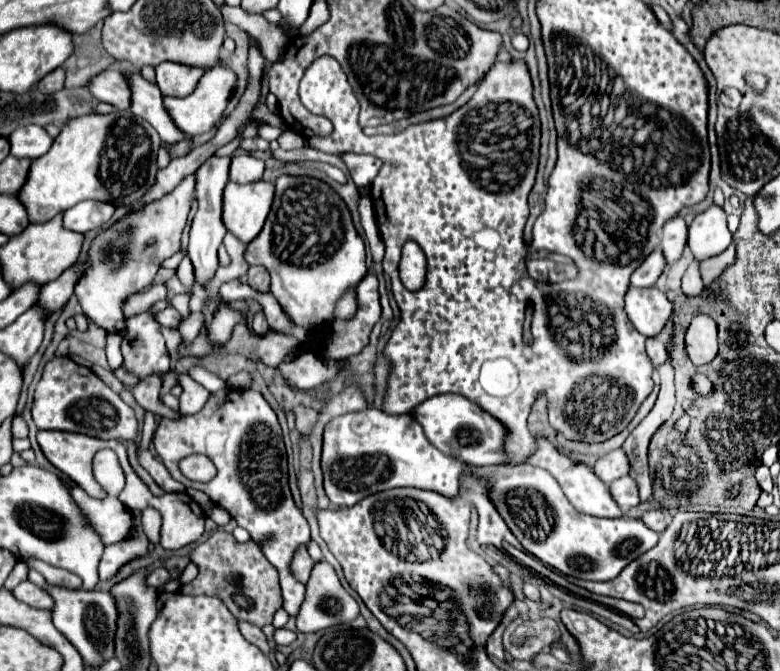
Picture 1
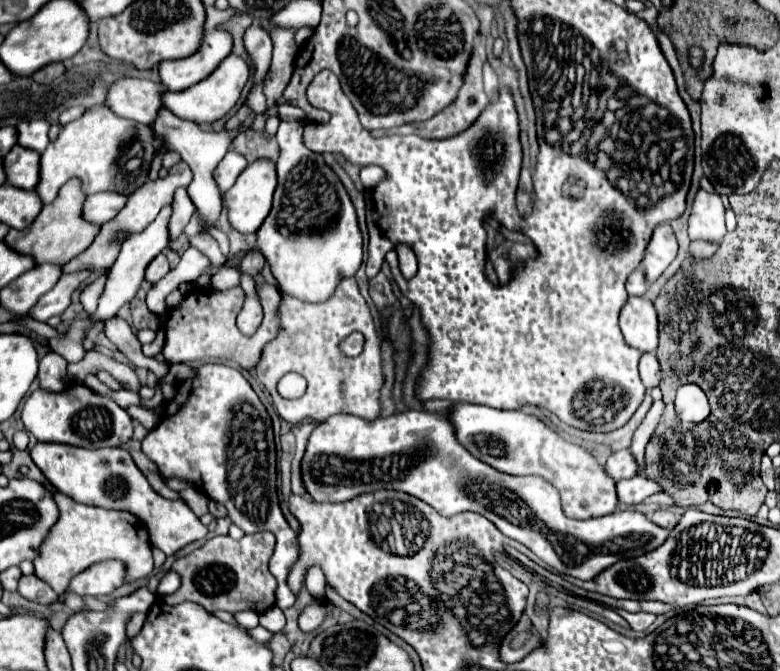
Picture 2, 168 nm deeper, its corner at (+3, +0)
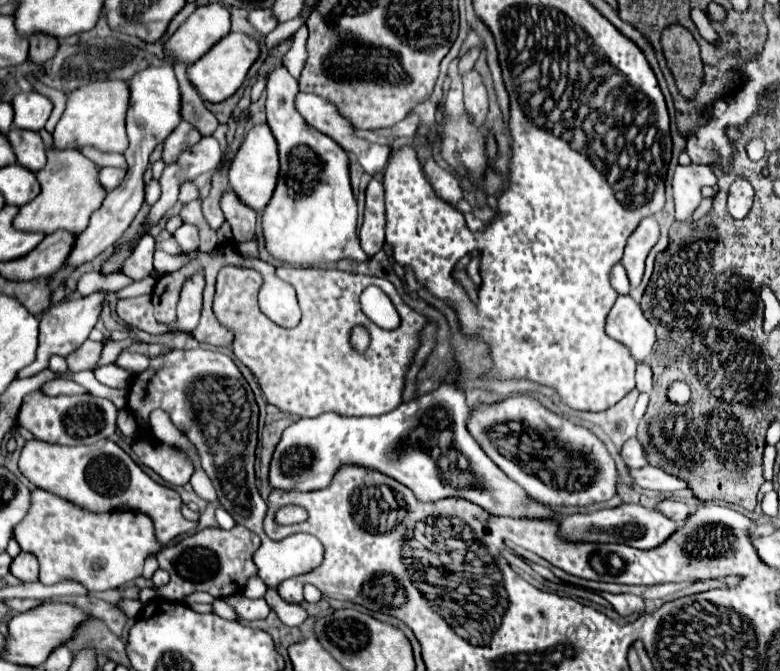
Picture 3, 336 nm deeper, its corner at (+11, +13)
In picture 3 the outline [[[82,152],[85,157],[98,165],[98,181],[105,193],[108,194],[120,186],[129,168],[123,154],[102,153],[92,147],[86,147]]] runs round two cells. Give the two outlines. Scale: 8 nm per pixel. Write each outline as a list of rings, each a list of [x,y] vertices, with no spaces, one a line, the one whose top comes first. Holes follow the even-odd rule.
[[[86,147],[84,148],[84,150],[82,150],[82,152],[85,157],[90,159],[90,161],[96,163],[96,165],[98,165],[98,168],[109,166],[122,168],[125,169],[125,171],[127,171],[129,168],[123,154],[102,153],[97,149],[93,149],[92,147]]]
[[[100,167],[98,171],[98,181],[105,193],[110,193],[112,190],[120,186],[125,178],[125,169],[117,167]]]

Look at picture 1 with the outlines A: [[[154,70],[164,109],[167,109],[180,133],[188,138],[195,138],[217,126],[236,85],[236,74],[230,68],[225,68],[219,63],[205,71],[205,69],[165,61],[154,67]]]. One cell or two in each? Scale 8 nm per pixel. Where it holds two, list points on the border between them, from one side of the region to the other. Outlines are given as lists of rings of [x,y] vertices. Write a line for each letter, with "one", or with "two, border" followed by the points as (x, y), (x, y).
A: two, border (206, 72), (196, 81), (195, 87), (187, 95), (162, 97)

